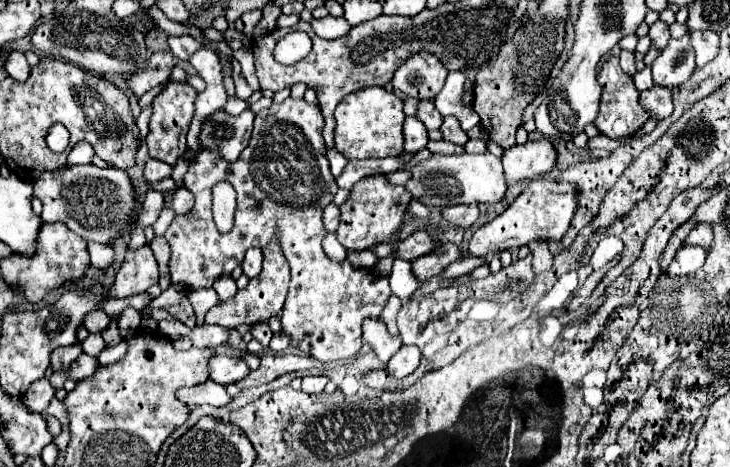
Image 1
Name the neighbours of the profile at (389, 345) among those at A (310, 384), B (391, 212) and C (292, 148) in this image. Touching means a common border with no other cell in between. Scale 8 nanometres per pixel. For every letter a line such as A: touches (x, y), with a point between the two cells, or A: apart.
A: apart
B: apart
C: touches (363, 324)

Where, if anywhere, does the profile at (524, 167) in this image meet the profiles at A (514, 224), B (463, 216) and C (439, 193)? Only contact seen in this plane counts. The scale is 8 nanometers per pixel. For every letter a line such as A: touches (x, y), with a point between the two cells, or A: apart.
A: touches (537, 178)
B: apart
C: touches (503, 171)

